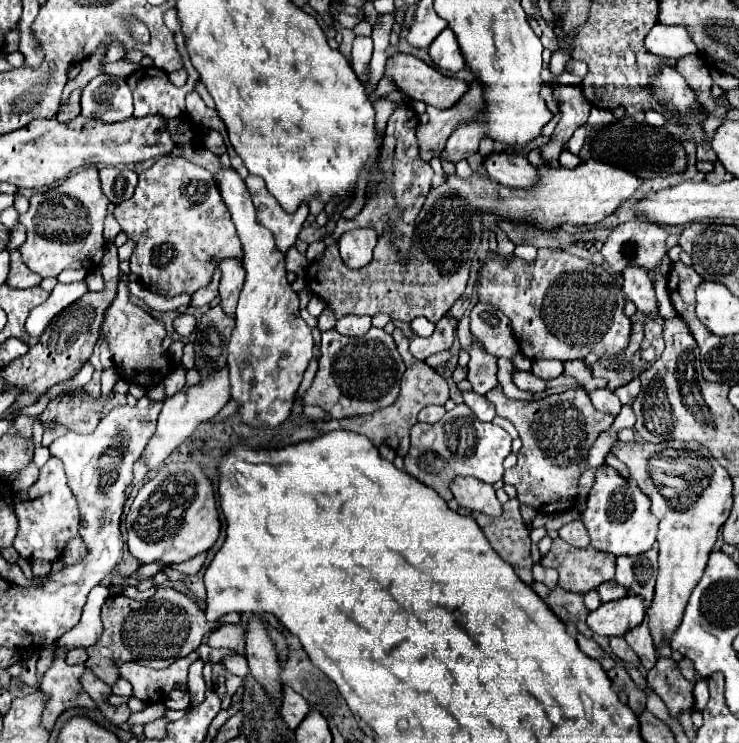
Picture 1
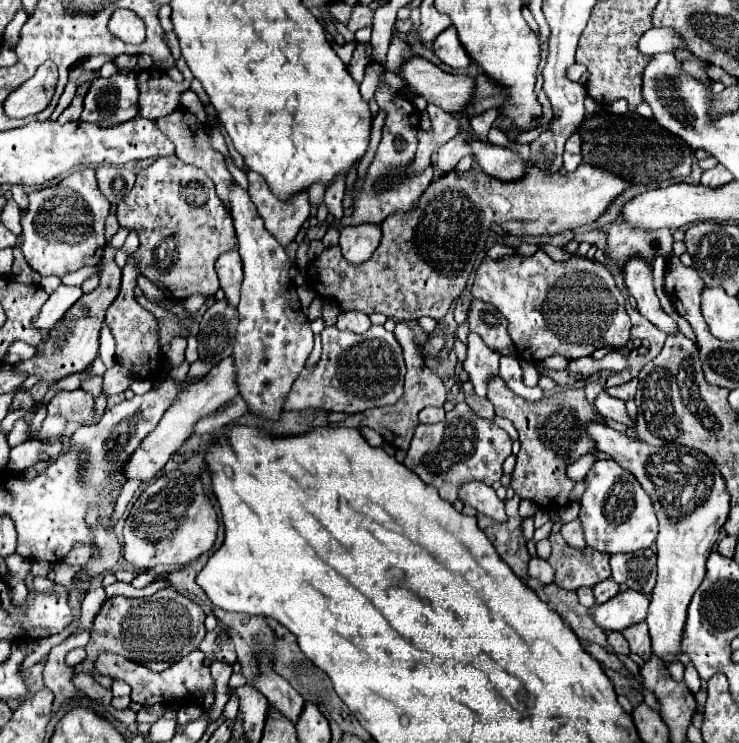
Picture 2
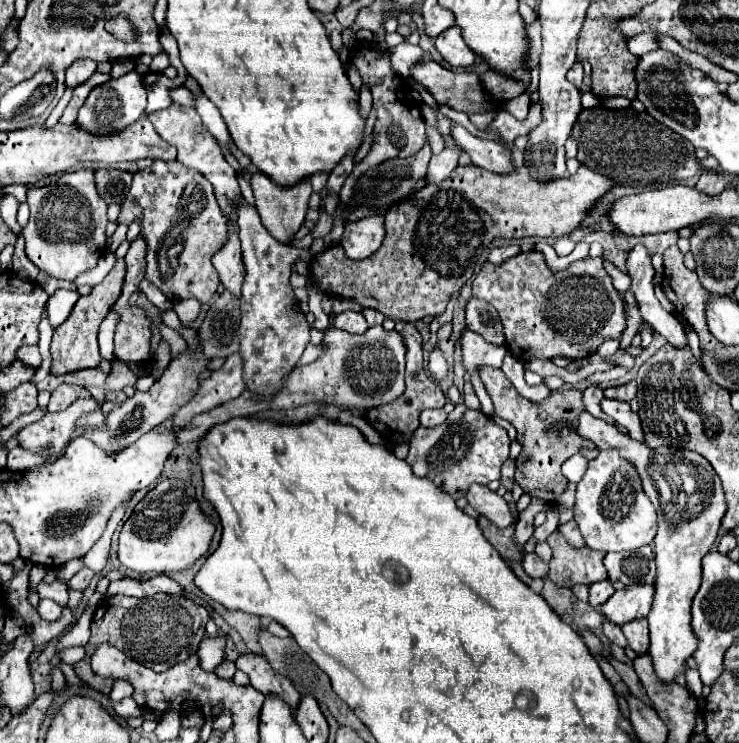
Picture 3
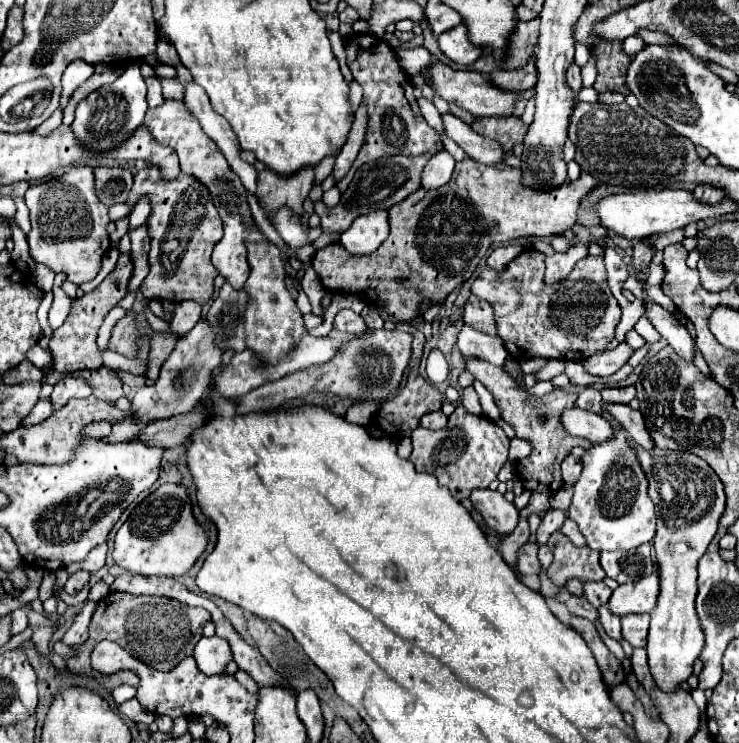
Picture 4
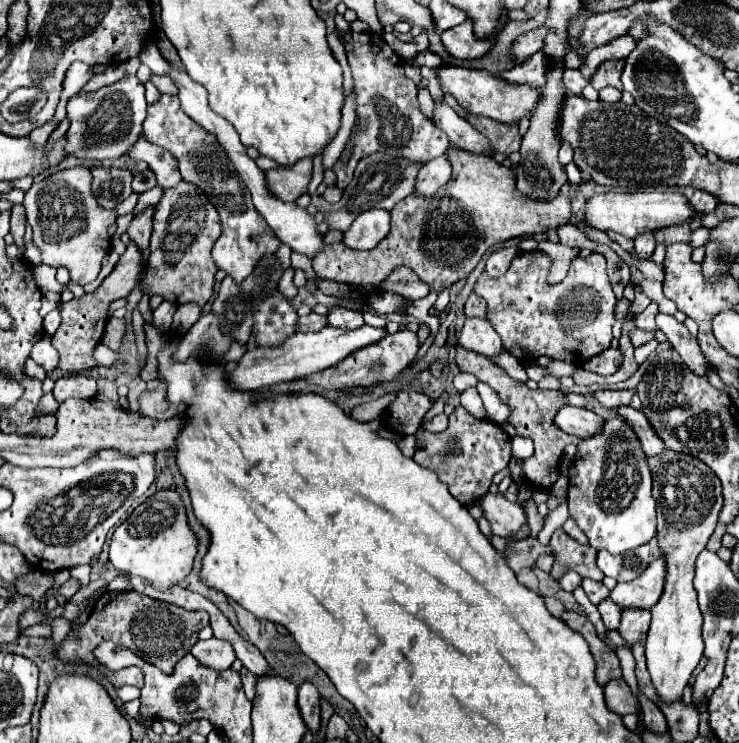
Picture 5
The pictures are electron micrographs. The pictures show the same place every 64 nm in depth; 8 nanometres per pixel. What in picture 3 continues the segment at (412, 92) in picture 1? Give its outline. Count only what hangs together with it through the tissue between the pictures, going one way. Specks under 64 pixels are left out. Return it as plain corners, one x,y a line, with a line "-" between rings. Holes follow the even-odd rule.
426,58
422,62
418,62
412,70
410,70
410,78
424,86
424,90
428,90
434,100
438,104
448,104
450,108
458,110
458,112
466,112
466,114
476,114
476,112
490,112
490,110
498,110
496,104
488,104
488,96
484,96
484,92
480,92
480,80
474,72
452,72
442,68
440,64
436,64
434,60

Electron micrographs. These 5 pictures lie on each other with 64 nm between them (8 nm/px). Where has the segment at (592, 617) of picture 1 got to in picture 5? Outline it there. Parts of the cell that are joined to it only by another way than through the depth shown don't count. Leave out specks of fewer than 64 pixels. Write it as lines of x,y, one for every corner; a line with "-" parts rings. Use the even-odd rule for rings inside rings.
656,558
642,576
638,576
632,582
626,584
618,584
612,590
612,602
618,604
622,610
626,608
642,608
642,610
650,610
658,598
662,596
662,588
664,588
664,558

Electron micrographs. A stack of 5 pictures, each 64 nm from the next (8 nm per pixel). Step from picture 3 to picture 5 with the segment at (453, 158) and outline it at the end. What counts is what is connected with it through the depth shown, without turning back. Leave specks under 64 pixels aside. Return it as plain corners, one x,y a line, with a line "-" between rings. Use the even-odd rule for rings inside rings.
446,154
426,162
420,168
416,192
422,192
424,196
432,196
440,186
444,186
450,180
450,174
452,174
452,166
450,166
450,160

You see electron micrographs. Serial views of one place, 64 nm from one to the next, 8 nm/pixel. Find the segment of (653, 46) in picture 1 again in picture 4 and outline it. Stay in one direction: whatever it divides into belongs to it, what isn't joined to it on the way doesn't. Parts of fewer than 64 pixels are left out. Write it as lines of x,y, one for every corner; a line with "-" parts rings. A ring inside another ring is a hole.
630,36
624,40
624,52
628,52
630,56
634,56
634,52
640,52
640,48
644,50
646,42
640,36

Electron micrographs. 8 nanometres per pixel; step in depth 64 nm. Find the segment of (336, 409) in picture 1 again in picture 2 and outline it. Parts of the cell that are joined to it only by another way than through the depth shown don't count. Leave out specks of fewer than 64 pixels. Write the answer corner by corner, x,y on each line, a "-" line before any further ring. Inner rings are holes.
336,326
322,330
322,358
316,364
316,368
304,368
300,374
300,380
296,380
296,386
292,386
292,392
288,394
288,400
284,404
284,410
302,410
302,408
320,408
328,412
344,412
344,414
358,414
370,408
394,404
402,396
404,388
404,358
402,348
396,342
392,332
386,332
384,326
370,326
364,334
352,334
338,330

